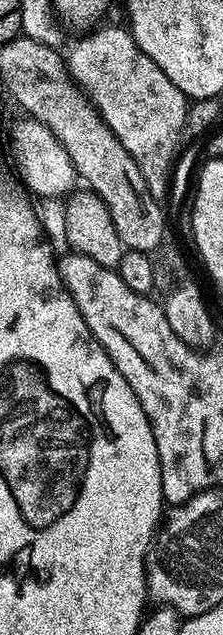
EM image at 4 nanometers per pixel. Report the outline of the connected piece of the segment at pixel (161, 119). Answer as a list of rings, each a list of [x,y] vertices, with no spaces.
[[[107,26],[87,34],[67,54],[66,67],[75,85],[99,111],[104,123],[122,145],[129,144],[133,150],[147,152],[149,170],[141,172],[148,195],[163,200],[167,194],[167,181],[171,178],[171,165],[175,162],[175,149],[181,145],[182,125],[189,105],[187,95],[182,94],[153,64],[136,44],[130,29]]]

